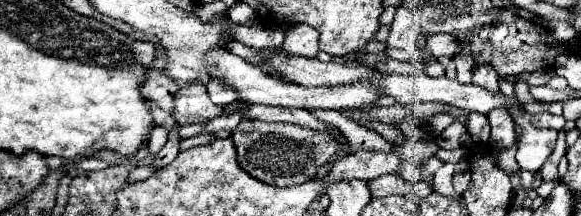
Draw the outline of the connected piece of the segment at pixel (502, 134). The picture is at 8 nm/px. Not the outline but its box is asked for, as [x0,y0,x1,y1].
[487,109,515,149]

